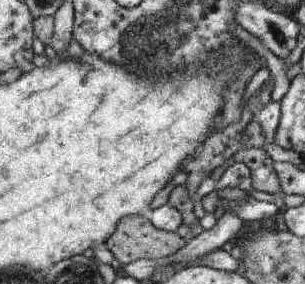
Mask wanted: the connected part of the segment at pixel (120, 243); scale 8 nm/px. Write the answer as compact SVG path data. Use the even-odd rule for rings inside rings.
M142 214L123 216L106 243L120 264L128 264L141 258L174 255L186 240L176 231L158 228Z

